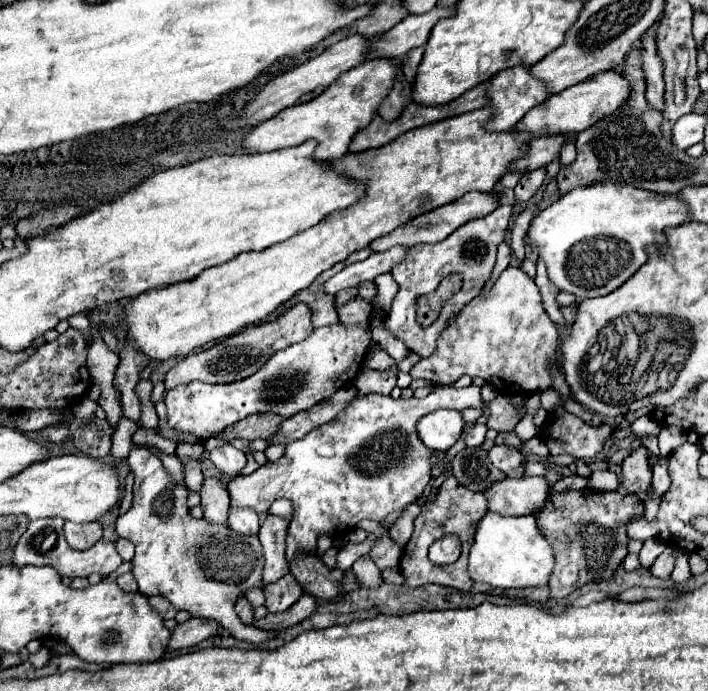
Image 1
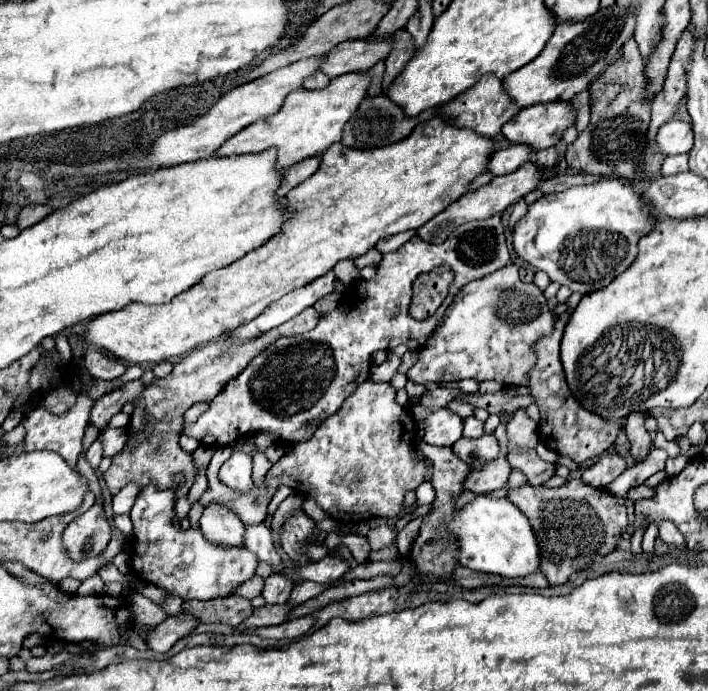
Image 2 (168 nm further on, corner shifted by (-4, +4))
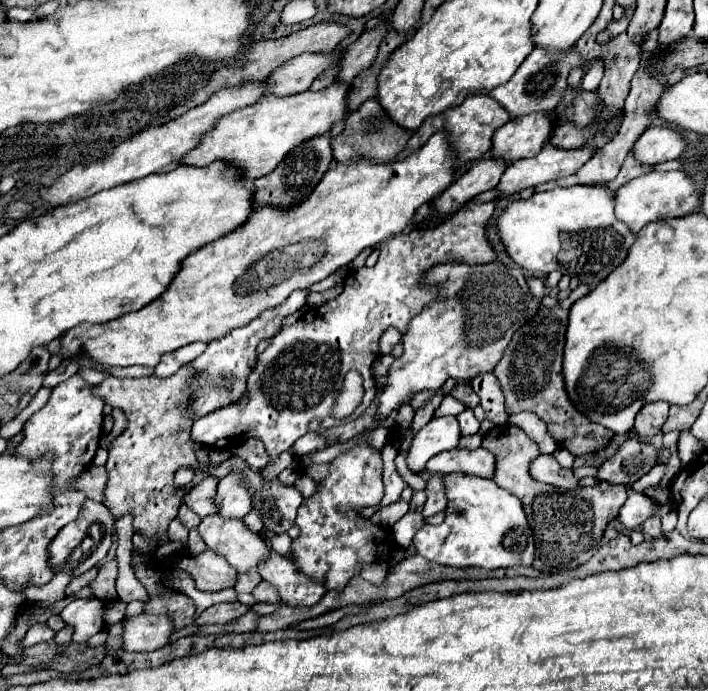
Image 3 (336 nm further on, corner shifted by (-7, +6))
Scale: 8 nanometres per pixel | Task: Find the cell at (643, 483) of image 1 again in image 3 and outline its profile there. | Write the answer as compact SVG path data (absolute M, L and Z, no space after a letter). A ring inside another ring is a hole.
M652 402L646 404L644 410L636 414L636 424L634 430L642 440L652 440L662 428L662 424L668 418L668 402Z

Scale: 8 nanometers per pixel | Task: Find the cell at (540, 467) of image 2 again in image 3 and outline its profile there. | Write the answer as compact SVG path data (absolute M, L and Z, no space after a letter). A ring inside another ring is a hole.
M540 454L538 458L534 458L532 466L530 466L530 474L538 482L552 484L552 486L558 486L564 490L578 488L578 480L574 478L572 470L562 468L552 454Z

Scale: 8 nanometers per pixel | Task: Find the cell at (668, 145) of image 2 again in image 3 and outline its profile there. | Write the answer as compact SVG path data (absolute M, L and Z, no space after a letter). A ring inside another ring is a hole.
M656 126L656 128L648 128L634 144L634 148L636 148L636 158L640 162L658 164L680 158L686 148L686 140L674 128Z

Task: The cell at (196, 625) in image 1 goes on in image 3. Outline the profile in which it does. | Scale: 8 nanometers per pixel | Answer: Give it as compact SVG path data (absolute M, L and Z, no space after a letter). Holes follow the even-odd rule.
M140 614L124 620L124 648L128 652L152 652L170 644L174 632L166 614Z

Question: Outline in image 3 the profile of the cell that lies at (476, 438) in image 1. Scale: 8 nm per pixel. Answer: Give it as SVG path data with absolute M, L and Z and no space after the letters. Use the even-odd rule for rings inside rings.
M470 408L464 410L462 414L458 414L456 420L460 422L460 430L462 430L464 436L466 436L466 434L476 434L476 432L480 430L480 422L476 420L476 416L474 416L474 412L472 412Z

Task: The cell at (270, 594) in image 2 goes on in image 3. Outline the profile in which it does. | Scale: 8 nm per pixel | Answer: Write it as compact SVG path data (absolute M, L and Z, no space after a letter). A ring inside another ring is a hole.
M264 580L254 588L252 594L258 602L276 602L276 600L280 600L276 590L272 590L272 586L268 586L268 582L264 582Z

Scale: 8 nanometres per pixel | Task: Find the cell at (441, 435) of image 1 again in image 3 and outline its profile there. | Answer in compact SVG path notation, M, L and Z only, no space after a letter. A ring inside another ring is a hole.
M454 416L432 418L412 440L408 450L408 468L412 472L424 470L426 462L446 450L454 450L460 440L460 428Z

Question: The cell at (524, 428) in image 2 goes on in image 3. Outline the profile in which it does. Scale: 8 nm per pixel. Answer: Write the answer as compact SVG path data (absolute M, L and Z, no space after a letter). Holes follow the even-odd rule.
M512 424L496 426L490 434L486 434L484 448L496 454L498 460L494 482L500 488L510 490L524 504L524 512L536 540L536 558L534 558L536 570L548 574L570 570L582 566L584 562L588 562L588 558L592 558L592 554L596 554L596 550L600 550L606 526L612 520L616 520L620 506L628 498L624 486L600 482L596 486L560 490L548 484L540 484L528 472L530 462L540 454L538 444L524 430Z

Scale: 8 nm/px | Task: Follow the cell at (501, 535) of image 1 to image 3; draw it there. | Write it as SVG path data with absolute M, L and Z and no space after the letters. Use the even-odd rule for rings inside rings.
M448 474L448 514L442 524L424 524L414 536L414 548L424 558L442 566L456 568L510 568L516 564L532 566L534 562L534 538L526 522L520 498L500 488L496 482L464 474ZM444 530L450 530L444 538Z

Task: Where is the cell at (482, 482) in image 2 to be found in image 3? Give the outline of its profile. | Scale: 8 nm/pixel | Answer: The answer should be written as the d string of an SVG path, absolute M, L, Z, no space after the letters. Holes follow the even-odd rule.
M454 448L448 452L440 452L432 456L426 464L426 468L436 474L452 474L452 472L462 472L468 476L480 476L480 478L494 478L496 470L496 458L492 452L486 448L478 450L462 450Z

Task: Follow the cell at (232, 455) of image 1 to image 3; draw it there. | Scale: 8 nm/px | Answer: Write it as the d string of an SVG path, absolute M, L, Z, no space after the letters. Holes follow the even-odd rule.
M240 470L224 476L216 494L218 514L224 518L244 518L252 508L252 490L248 490L248 478Z

